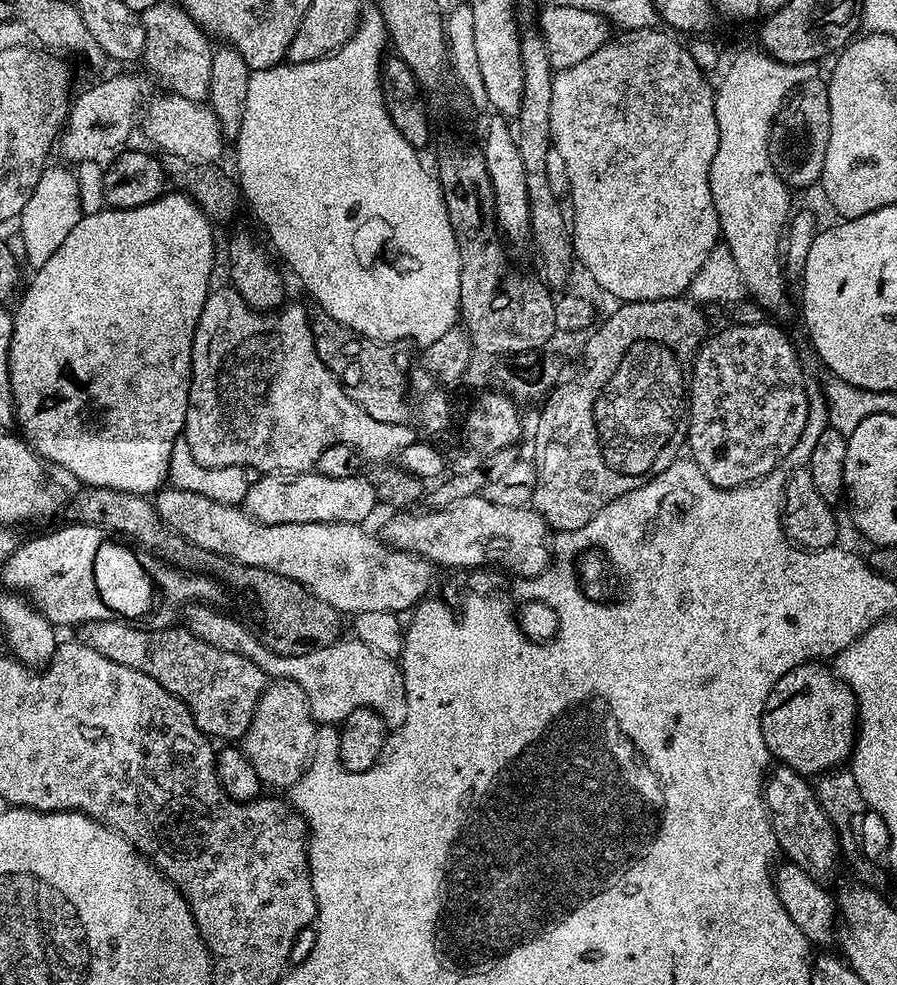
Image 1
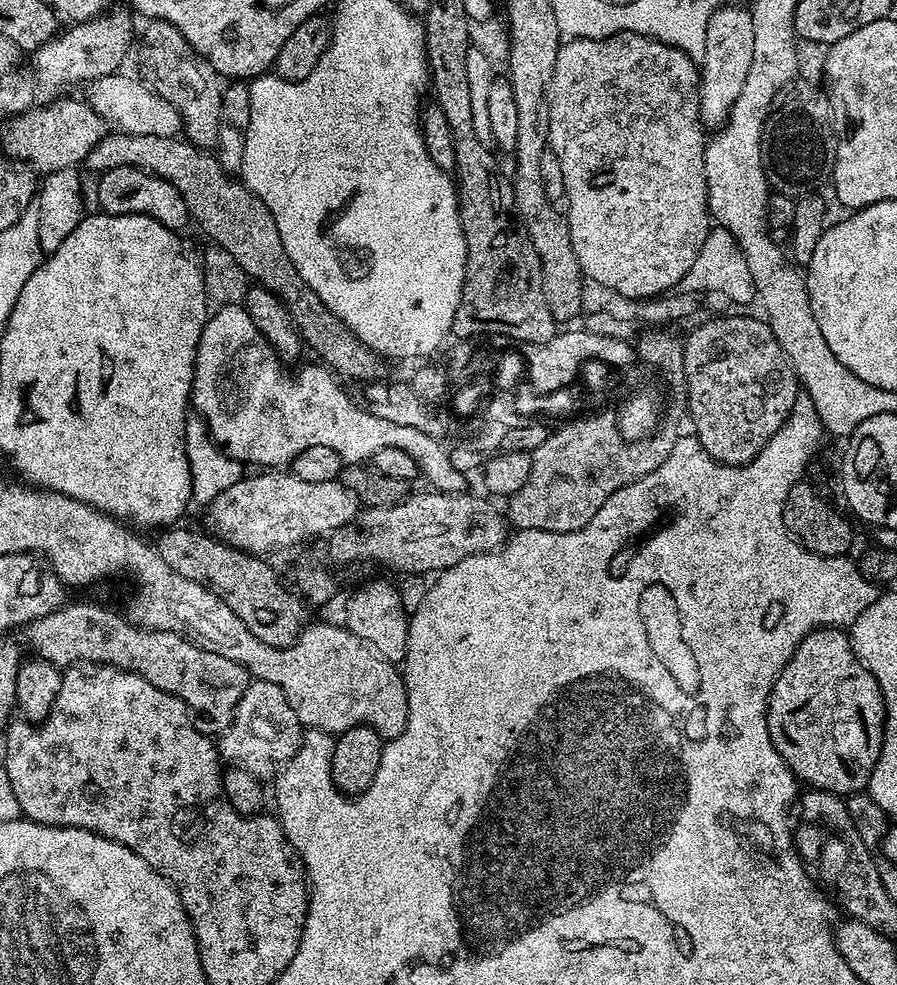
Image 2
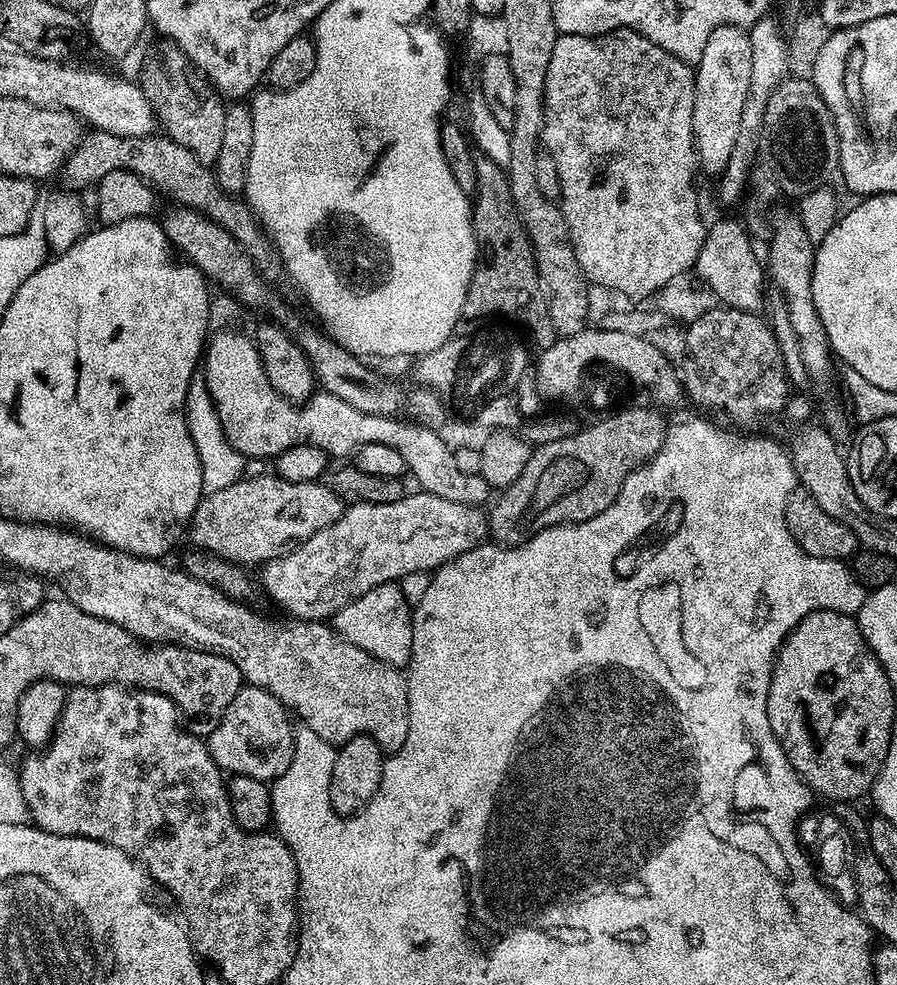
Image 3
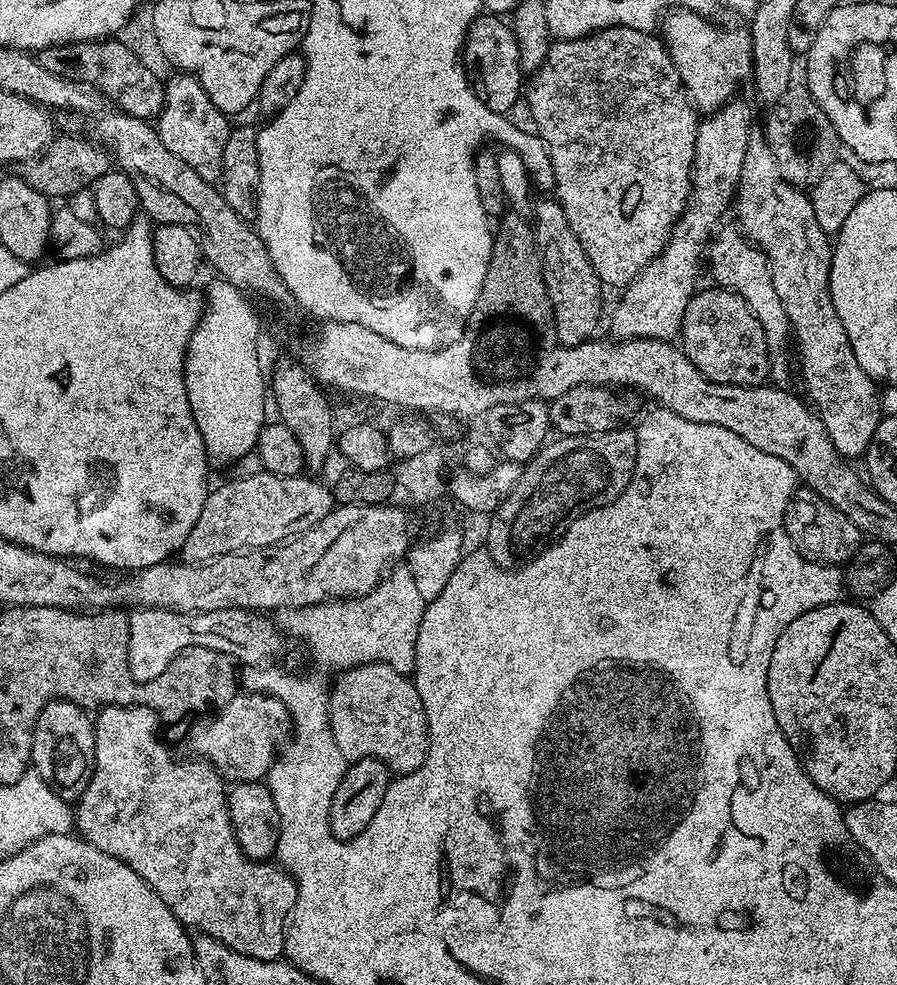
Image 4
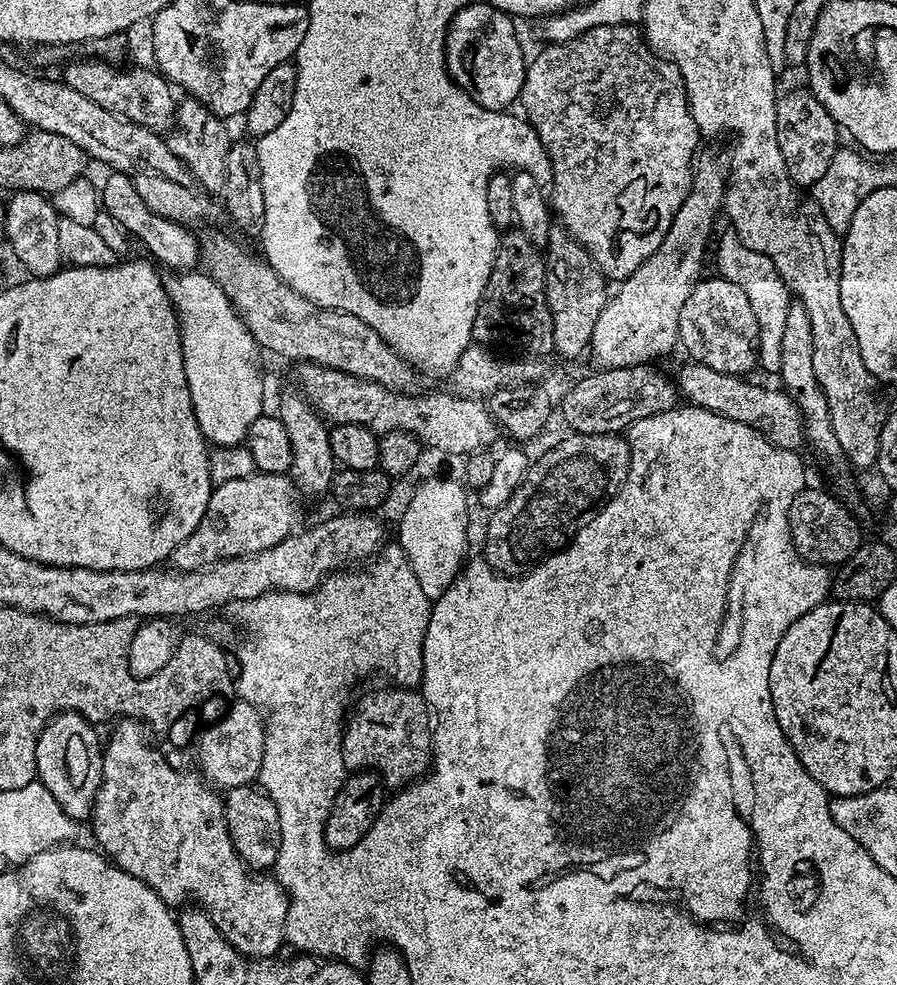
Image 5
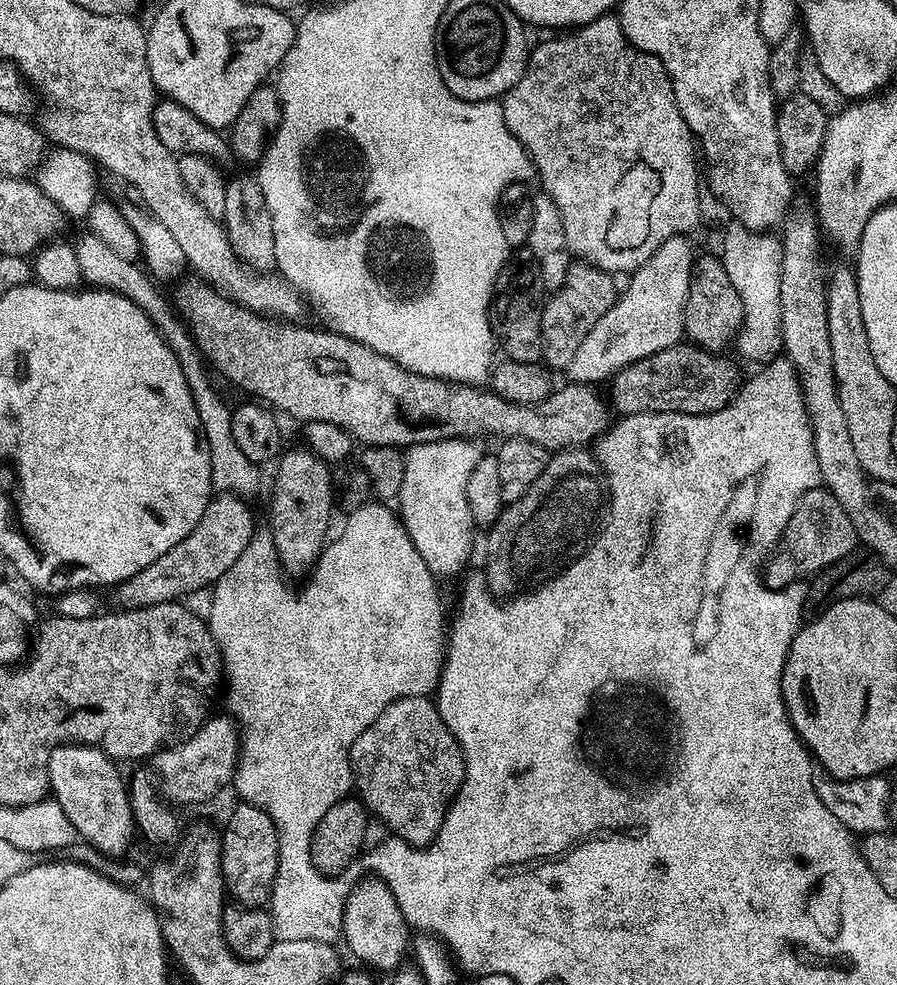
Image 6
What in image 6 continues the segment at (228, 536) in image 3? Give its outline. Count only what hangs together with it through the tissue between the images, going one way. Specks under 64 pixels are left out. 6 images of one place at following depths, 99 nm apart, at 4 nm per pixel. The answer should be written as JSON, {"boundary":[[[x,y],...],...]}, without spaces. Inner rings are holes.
{"boundary":[[[216,494],[208,501],[202,518],[158,562],[146,566],[138,574],[134,574],[126,581],[128,588],[128,604],[143,606],[145,604],[171,604],[179,601],[180,596],[188,596],[191,592],[200,592],[211,589],[217,580],[238,562],[238,554],[242,554],[247,548],[253,547],[252,535],[256,532],[256,520],[248,509],[246,501],[236,494]]]}

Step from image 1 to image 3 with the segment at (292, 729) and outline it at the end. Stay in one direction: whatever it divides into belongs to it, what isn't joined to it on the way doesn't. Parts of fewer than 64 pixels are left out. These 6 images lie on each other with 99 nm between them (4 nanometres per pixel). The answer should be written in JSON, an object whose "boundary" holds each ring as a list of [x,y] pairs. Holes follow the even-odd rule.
{"boundary":[[[241,687],[234,702],[215,721],[216,729],[206,736],[212,761],[232,776],[249,776],[265,782],[277,780],[290,766],[296,749],[296,736],[288,716],[289,709],[265,688]]]}

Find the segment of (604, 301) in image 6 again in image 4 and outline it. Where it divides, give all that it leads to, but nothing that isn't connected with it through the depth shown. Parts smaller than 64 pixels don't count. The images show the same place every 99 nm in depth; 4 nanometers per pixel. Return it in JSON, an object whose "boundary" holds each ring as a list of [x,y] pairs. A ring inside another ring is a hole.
{"boundary":[[[555,199],[540,200],[531,205],[530,223],[536,234],[536,246],[540,249],[540,265],[544,271],[546,290],[556,319],[556,339],[563,347],[573,348],[585,344],[597,335],[596,327],[600,324],[600,291],[602,285],[596,277],[582,242],[570,230],[566,214]]]}

